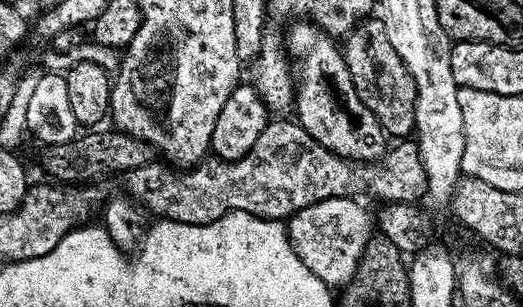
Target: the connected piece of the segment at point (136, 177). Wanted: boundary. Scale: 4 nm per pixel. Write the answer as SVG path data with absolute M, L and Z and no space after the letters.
M272 119L259 134L250 152L237 162L224 162L216 156L206 157L196 166L188 168L174 168L164 161L154 160L145 166L134 170L126 170L123 175L125 181L124 193L133 198L154 219L167 222L182 222L192 226L211 224L233 211L247 212L249 215L273 221L287 220L297 211L309 207L319 200L331 198L360 197L364 191L379 198L381 202L407 203L409 205L420 203L428 195L426 170L423 168L422 158L419 156L416 141L398 141L386 151L384 157L375 162L357 162L341 157L323 148L309 133L294 119Z

